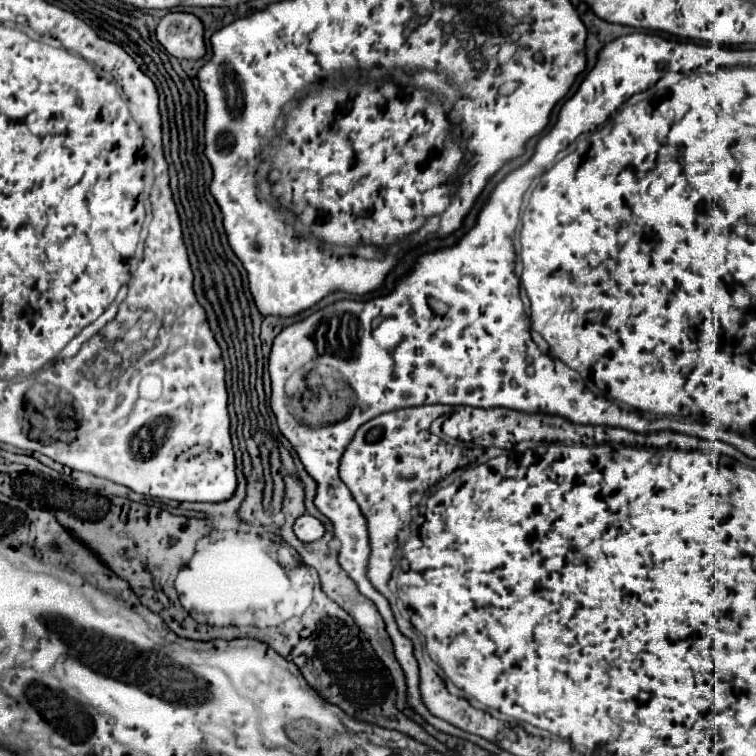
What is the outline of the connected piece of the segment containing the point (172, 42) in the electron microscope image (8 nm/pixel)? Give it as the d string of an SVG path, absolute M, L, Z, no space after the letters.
M170 12L156 26L156 38L178 60L198 60L206 54L202 22L188 12Z

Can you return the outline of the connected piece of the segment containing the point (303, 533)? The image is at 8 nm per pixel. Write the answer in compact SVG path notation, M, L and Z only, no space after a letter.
M302 514L294 522L294 534L302 542L314 542L314 540L320 540L324 536L324 524L310 514Z

